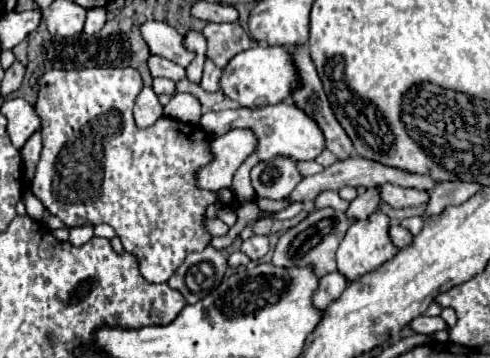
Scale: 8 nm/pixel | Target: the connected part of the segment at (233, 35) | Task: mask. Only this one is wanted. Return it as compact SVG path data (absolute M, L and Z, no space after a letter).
M209 22L203 28L203 36L207 38L207 58L215 62L217 68L225 68L229 60L247 50L251 46L251 38L247 32L237 24L213 24Z

